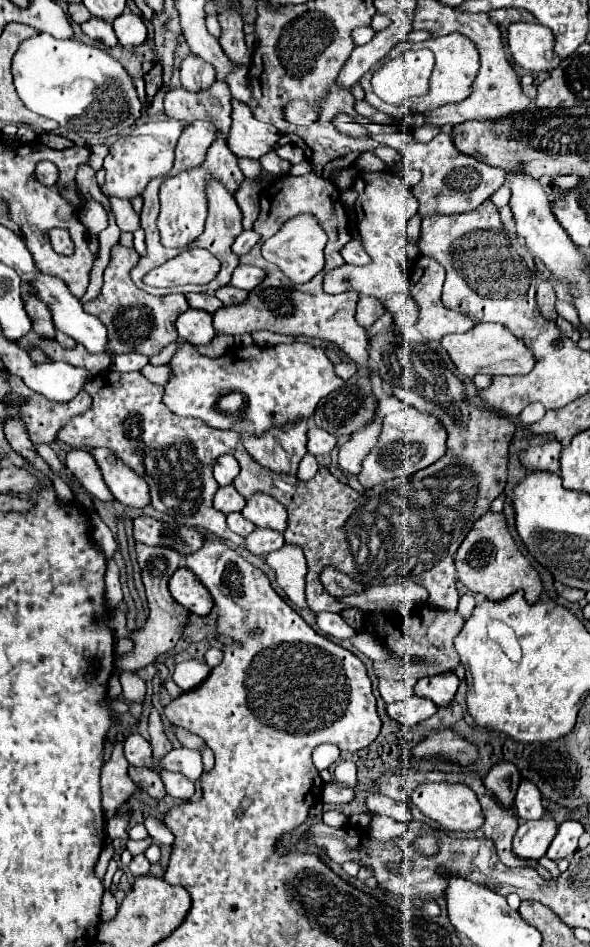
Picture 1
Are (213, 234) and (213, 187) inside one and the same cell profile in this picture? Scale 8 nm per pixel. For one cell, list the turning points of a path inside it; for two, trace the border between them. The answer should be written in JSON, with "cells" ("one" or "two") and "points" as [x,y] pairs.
{"cells":"one","points":[[219,213]]}

